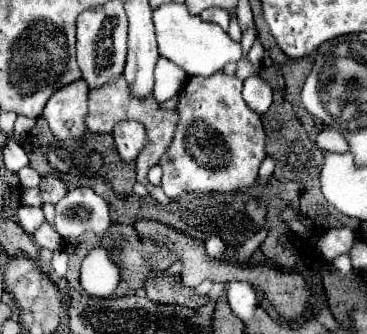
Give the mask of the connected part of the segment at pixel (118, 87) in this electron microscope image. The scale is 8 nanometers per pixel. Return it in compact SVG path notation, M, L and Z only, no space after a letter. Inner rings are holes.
M120 76L120 78L112 80L110 84L102 86L102 90L98 88L98 90L92 90L92 92L90 92L90 96L88 96L88 114L86 114L86 128L88 128L90 132L110 134L112 128L114 128L114 124L120 122L120 120L138 120L138 122L142 122L142 126L146 128L148 144L146 144L146 148L144 148L146 152L142 152L142 154L138 156L138 160L136 160L136 168L138 168L136 180L142 182L142 184L148 188L148 194L150 194L150 196L154 196L160 204L166 204L166 206L168 206L172 200L170 200L160 188L154 188L152 184L148 184L146 174L148 174L148 168L150 168L150 166L158 164L158 158L164 154L166 146L170 144L172 134L174 134L176 124L178 124L178 114L176 114L174 110L162 110L162 108L156 104L154 96L142 98L142 100L132 98L132 96L130 96L130 86L126 84L124 76Z

